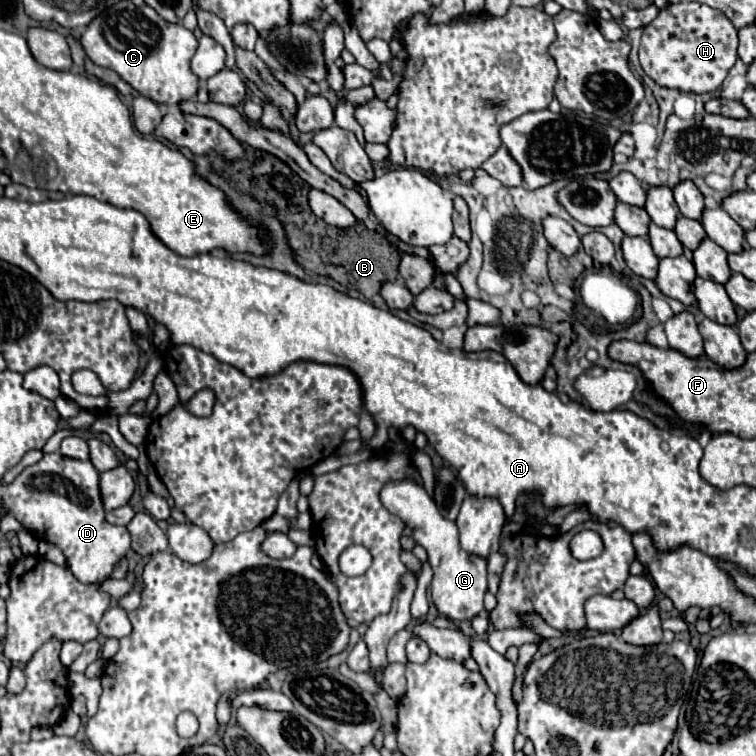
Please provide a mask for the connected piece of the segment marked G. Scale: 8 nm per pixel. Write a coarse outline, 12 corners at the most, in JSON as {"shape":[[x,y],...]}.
{"shape":[[413,482],[381,490],[433,568],[431,600],[453,622],[475,618],[487,560]]}

